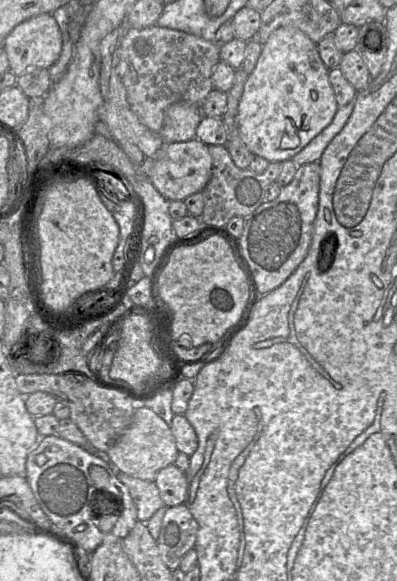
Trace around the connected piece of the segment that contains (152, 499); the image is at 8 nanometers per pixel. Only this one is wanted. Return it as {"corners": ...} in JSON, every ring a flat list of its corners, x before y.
{"corners":[[113,461,111,463,117,471,115,476,129,491,137,509,138,521,146,523,156,511,164,506,157,486,153,481,145,481,131,477,123,473]]}

